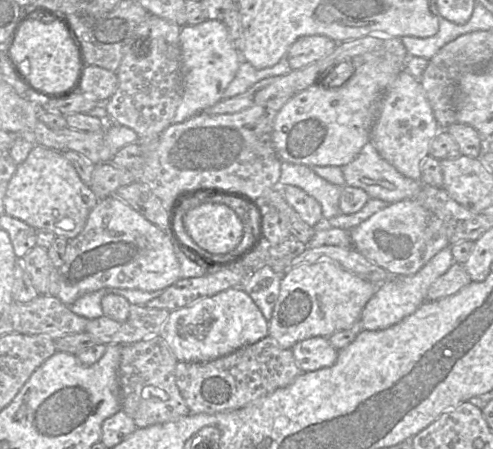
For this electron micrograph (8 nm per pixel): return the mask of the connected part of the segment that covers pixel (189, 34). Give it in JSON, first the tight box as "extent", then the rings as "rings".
{"extent":[174,20,242,123],"rings":[[[206,20],[195,26],[183,26],[180,32],[180,47],[182,100],[176,110],[174,123],[184,122],[221,101],[242,61],[240,52],[231,41],[227,27],[219,20]]]}

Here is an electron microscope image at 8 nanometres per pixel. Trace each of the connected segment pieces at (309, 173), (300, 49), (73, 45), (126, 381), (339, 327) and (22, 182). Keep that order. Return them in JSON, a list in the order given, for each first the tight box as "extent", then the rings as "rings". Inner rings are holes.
[{"extent":[279,161,343,220],"rings":[[[282,161],[279,187],[292,185],[314,197],[322,206],[323,220],[340,214],[343,187],[319,177],[310,166]]]},{"extent":[286,35,337,70],"rings":[[[324,35],[302,36],[291,45],[286,57],[292,70],[301,69],[330,55],[337,44]]]},{"extent":[7,21,85,96],"rings":[[[57,21],[19,23],[7,53],[33,87],[60,96],[70,95],[77,89],[85,66],[79,43],[72,32]]]},{"extent":[118,335,191,428],"rings":[[[160,335],[120,347],[118,383],[121,410],[138,428],[177,421],[191,414],[176,384],[177,358]]]},{"extent":[269,260,376,349],"rings":[[[318,260],[289,268],[282,275],[279,296],[269,320],[269,336],[283,348],[291,349],[296,343],[311,337],[329,337],[335,332],[349,330],[359,321],[376,287],[371,282],[348,272],[335,261]]]},{"extent":[4,146,99,240],"rings":[[[35,146],[12,176],[4,198],[4,208],[5,215],[17,218],[36,230],[49,230],[56,236],[71,240],[82,232],[99,200],[59,151]]]}]

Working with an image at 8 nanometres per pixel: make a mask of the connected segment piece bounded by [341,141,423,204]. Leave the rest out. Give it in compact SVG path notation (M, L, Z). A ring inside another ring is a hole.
M371 141L351 163L341 168L347 186L360 188L370 198L388 204L413 199L423 188L420 181L404 176L387 162Z

